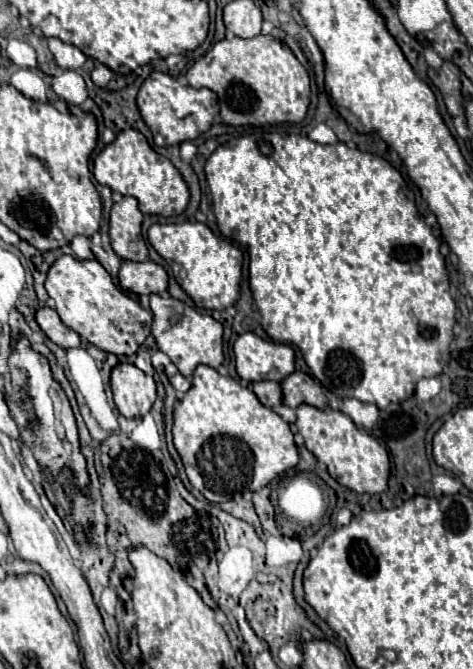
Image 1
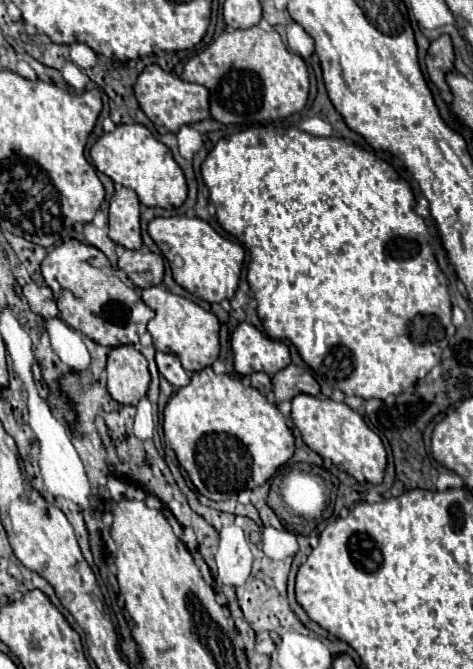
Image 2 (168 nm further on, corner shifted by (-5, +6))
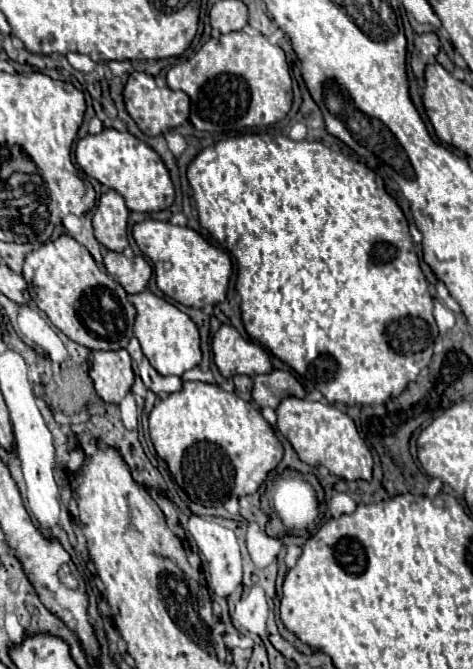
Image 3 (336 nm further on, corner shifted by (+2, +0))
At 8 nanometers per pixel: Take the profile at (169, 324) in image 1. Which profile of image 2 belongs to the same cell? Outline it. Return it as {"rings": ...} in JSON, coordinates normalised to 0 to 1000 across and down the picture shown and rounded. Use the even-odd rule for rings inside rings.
{"rings":[[[340,428],[307,430],[298,436],[298,445],[328,466],[323,478],[315,478],[315,484],[311,484],[311,496],[319,499],[323,517],[332,523],[374,532],[383,547],[400,556],[429,553],[429,550],[446,547],[450,538],[459,538],[459,532],[463,532],[463,502],[459,502],[463,478],[455,469],[429,463],[400,445],[362,439],[357,433],[349,433]]]}

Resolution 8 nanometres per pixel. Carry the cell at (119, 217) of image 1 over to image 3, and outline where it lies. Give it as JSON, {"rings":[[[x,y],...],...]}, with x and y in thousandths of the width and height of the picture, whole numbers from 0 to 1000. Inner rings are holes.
{"rings":[[[228,284],[216,290],[199,320],[199,350],[220,371],[262,377],[271,368],[271,320],[275,314],[249,287]]]}

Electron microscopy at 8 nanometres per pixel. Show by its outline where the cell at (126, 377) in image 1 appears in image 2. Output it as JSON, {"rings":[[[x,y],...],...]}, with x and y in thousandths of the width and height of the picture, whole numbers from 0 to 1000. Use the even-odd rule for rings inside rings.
{"rings":[[[247,517],[226,529],[226,583],[252,601],[285,607],[315,580],[307,532],[281,517]]]}

